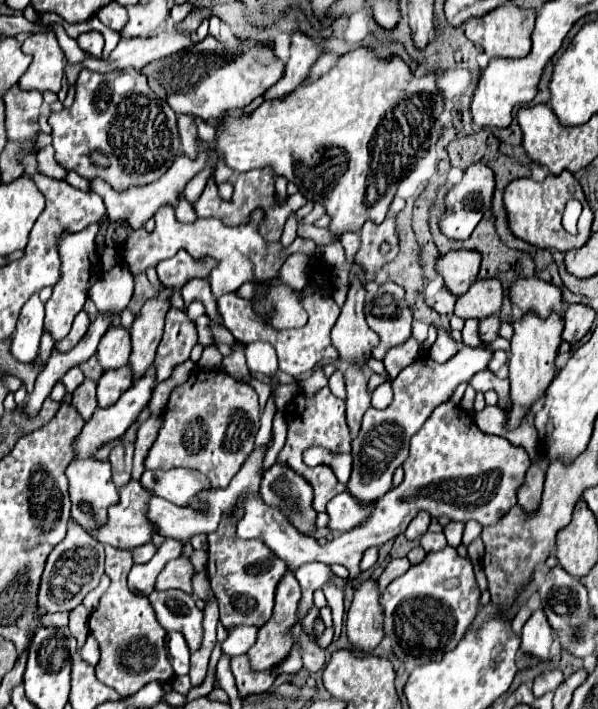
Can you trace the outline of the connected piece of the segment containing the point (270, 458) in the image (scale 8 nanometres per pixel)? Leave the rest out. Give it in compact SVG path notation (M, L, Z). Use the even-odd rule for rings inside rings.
M277 411L275 419L273 419L273 445L267 451L267 461L263 461L263 469L267 469L267 465L273 465L277 461L277 455L281 453L285 441L287 441L287 421L285 421L285 413Z

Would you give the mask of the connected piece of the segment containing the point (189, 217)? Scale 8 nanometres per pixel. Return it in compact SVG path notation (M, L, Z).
M181 199L181 201L179 201L179 205L175 207L175 215L177 215L179 221L183 221L183 223L191 223L191 221L197 219L197 213L195 213L195 209L193 209L193 203L187 201L187 199Z

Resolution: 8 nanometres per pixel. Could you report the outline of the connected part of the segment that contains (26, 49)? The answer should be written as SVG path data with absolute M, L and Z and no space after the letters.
M53 31L33 33L21 45L23 53L31 53L33 61L25 75L19 79L19 87L25 91L59 91L63 69L65 69L65 55L59 47Z

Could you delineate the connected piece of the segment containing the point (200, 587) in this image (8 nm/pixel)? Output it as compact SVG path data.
M195 571L191 581L193 581L193 591L197 593L197 597L199 597L199 599L207 597L207 589L209 589L209 581L207 581L207 577L197 577L197 571Z

